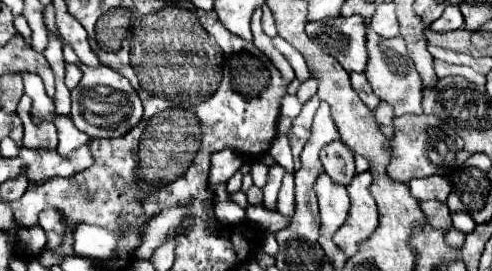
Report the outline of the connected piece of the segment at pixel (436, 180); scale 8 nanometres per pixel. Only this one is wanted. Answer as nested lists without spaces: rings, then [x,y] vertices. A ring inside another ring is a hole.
[[[431,175],[431,177],[423,177],[423,179],[411,179],[409,187],[411,187],[411,195],[417,201],[429,201],[429,199],[447,201],[447,195],[451,193],[451,183],[443,175]]]

